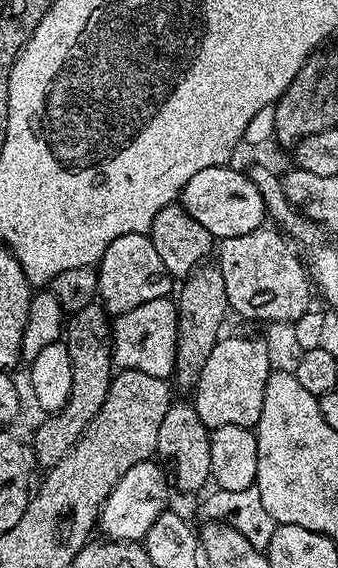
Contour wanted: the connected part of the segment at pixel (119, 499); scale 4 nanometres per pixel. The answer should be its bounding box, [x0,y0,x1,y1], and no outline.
[98,461,170,542]

